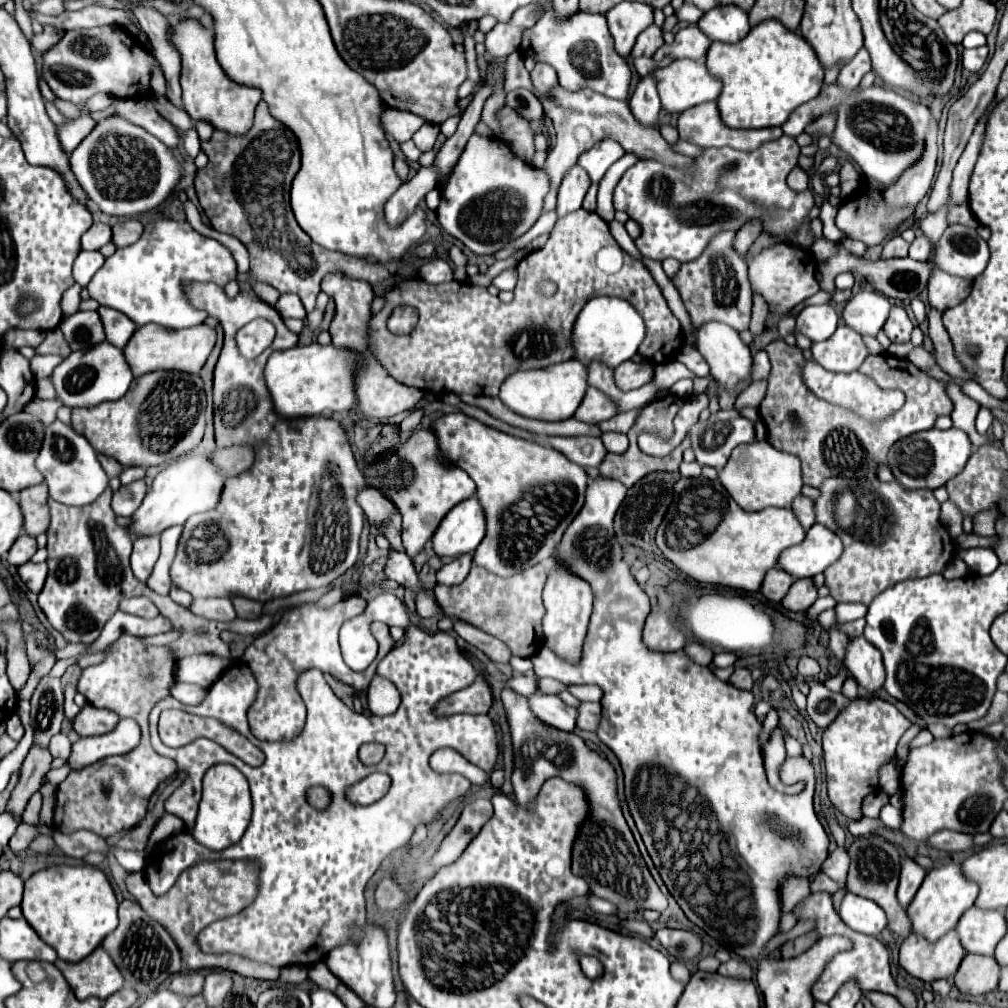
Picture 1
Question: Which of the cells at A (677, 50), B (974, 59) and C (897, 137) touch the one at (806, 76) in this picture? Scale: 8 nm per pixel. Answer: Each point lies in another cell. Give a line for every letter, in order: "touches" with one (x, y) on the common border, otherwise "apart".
A: touches (708, 50)
B: apart
C: touches (801, 105)

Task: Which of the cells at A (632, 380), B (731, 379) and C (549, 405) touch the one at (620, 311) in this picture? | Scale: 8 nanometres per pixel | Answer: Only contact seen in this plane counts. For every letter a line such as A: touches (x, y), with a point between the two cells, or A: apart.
A: touches (622, 362)
B: apart
C: touches (581, 361)

